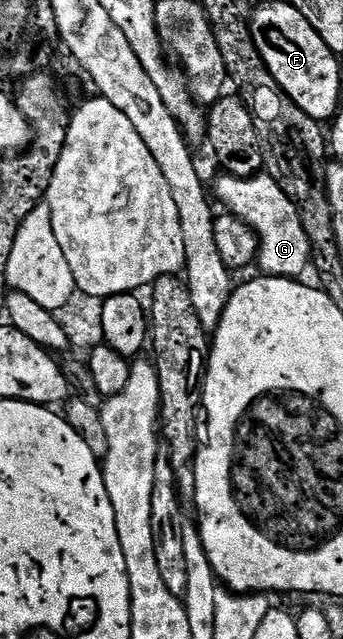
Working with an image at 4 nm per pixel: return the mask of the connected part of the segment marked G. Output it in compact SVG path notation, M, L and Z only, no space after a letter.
M230 175L220 176L220 181L213 185L213 193L224 201L226 212L234 213L239 220L244 221L250 229L254 229L259 236L259 255L257 265L262 272L269 277L290 277L292 279L302 278L303 268L310 266L313 261L309 235L305 233L305 227L301 223L301 215L277 187L277 183L266 175L253 177L232 177Z

